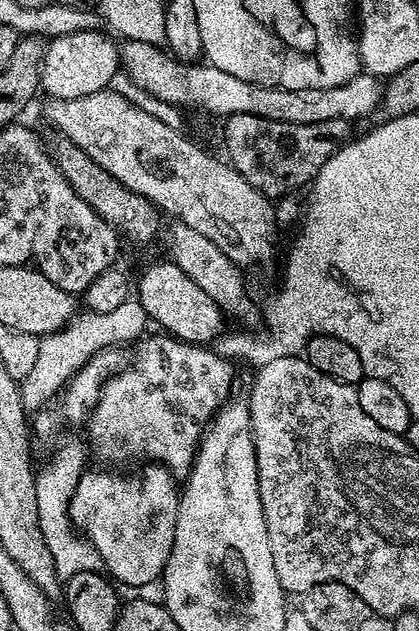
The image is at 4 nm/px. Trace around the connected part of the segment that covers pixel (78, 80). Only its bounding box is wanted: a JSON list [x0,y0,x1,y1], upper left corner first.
[39,30,121,100]

